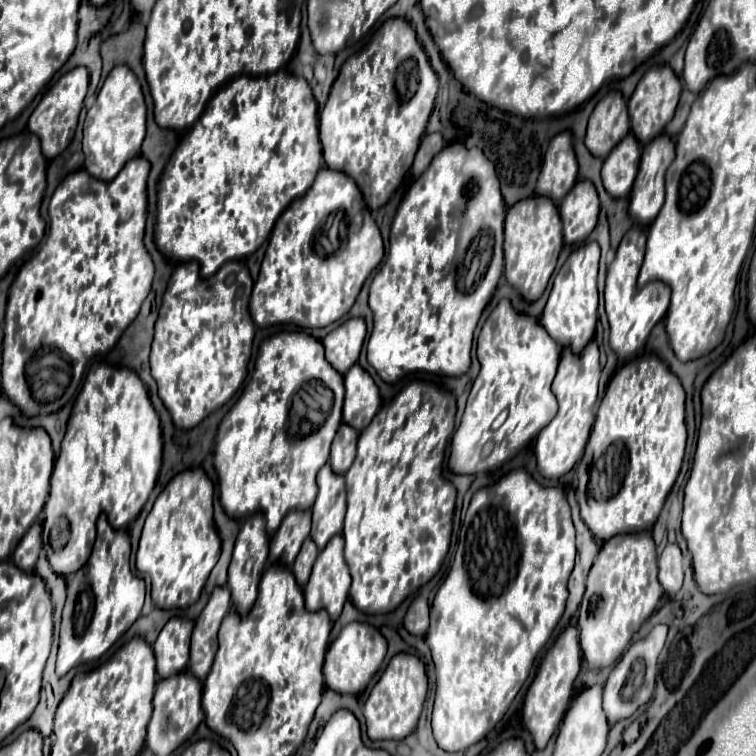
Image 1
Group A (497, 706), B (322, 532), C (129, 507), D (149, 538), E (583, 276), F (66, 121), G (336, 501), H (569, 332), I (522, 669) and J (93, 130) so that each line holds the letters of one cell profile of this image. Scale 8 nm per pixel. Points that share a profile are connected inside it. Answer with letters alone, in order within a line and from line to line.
A I
B G
C
D
E H
F
J

